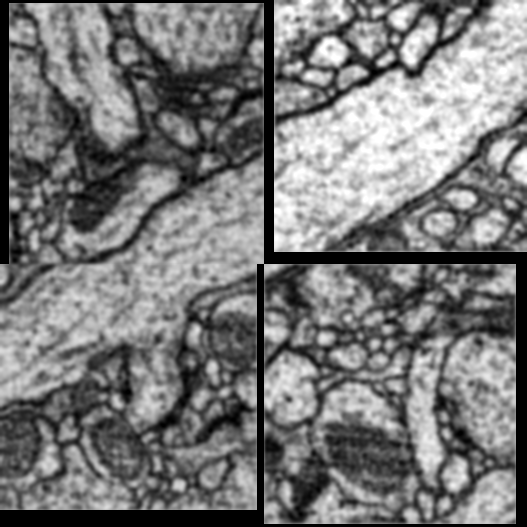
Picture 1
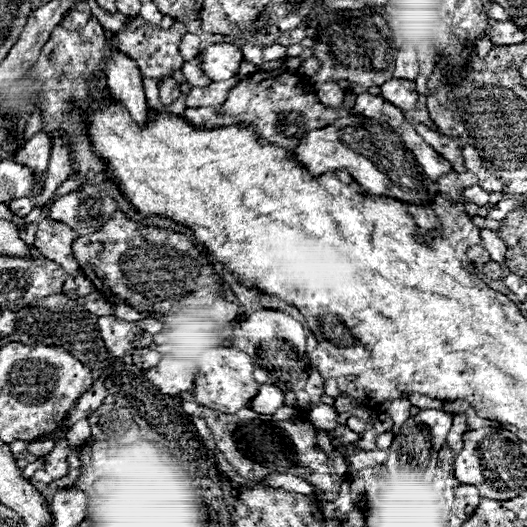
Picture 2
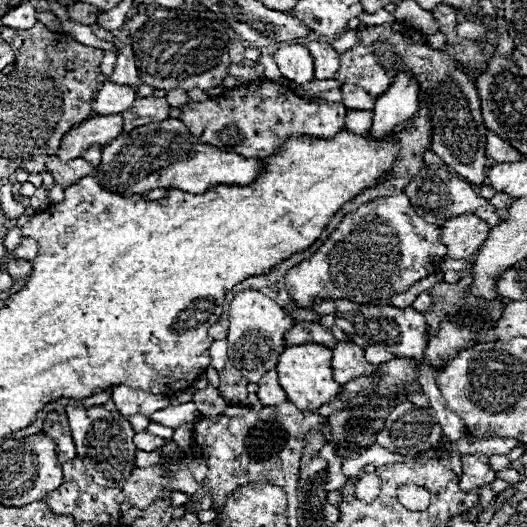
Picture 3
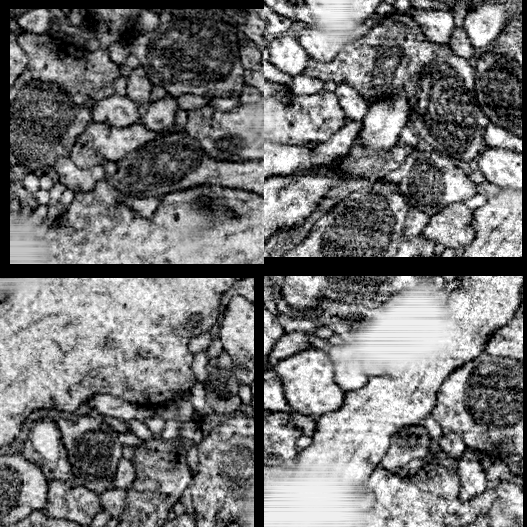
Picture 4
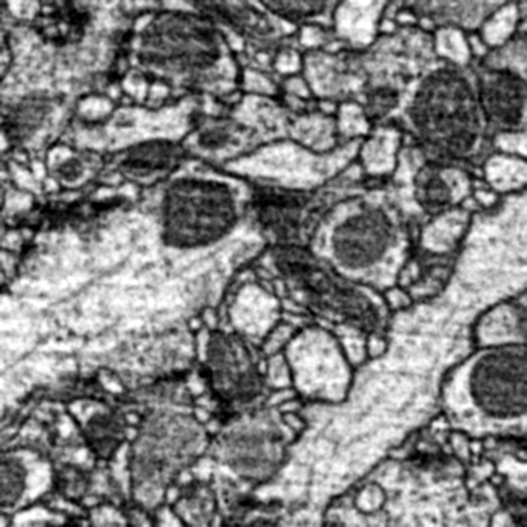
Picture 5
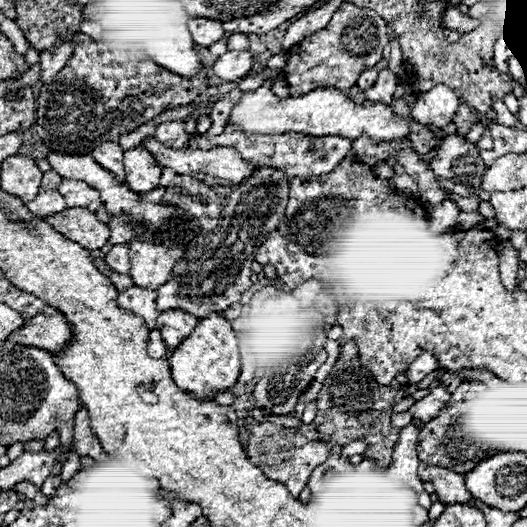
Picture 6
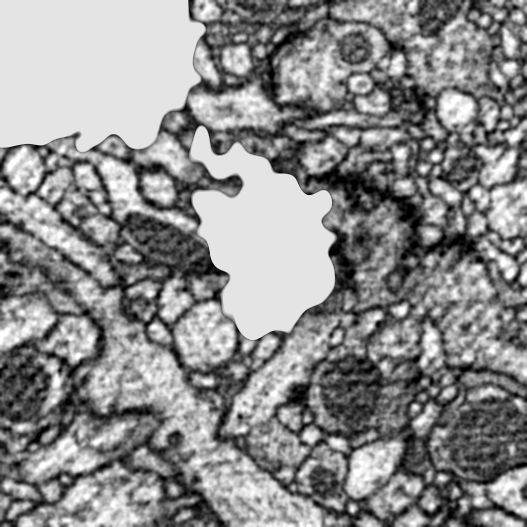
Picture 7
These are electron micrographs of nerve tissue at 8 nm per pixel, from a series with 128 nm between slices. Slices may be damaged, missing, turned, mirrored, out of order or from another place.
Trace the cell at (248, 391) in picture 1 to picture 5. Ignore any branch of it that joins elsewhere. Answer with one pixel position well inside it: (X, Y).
(278, 377)

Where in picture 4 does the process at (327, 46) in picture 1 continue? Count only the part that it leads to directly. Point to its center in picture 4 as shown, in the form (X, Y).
(286, 56)

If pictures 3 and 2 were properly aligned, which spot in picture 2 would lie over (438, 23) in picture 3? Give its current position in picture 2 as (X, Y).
(92, 15)

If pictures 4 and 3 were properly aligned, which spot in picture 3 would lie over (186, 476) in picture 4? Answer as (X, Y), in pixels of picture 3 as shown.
(196, 462)

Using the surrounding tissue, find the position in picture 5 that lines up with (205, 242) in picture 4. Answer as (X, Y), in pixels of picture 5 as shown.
(196, 234)

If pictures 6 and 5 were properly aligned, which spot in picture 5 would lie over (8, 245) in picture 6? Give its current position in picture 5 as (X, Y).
(516, 244)

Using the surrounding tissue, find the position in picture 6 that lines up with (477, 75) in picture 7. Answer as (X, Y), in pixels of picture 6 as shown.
(458, 70)

